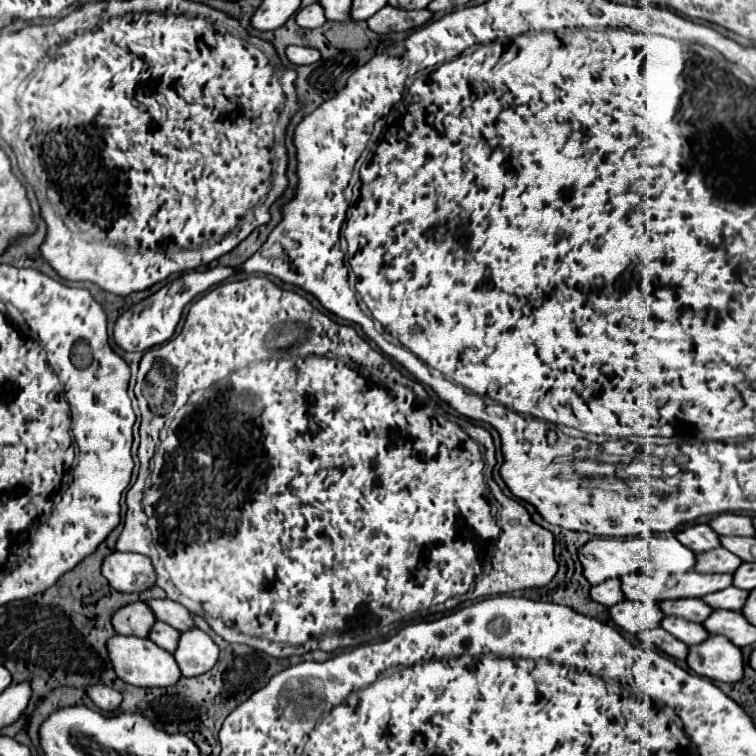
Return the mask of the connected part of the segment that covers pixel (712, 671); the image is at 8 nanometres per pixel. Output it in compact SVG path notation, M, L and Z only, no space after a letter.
M712 635L706 643L692 645L686 661L694 673L712 681L734 683L744 675L742 649L722 635Z

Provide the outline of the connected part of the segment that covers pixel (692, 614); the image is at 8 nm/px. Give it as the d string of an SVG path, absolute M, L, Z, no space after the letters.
M698 597L690 599L674 599L674 601L662 601L660 603L664 615L678 615L682 619L690 619L694 623L704 623L708 615L714 611L708 603L704 603Z

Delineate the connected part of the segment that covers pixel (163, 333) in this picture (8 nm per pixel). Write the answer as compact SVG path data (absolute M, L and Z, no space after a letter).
M216 267L212 271L190 271L184 273L180 277L176 277L174 281L166 283L160 291L156 291L152 297L146 297L144 301L136 303L134 307L130 307L126 313L122 313L114 325L114 343L124 349L124 351L146 351L150 347L162 345L166 343L172 335L174 329L182 317L184 307L200 293L204 293L206 289L210 289L212 285L218 285L220 281L228 279L230 275L234 275L236 269L230 267Z

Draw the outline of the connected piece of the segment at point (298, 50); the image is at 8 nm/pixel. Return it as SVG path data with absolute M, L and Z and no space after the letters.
M290 45L286 49L286 55L294 65L310 65L310 63L316 63L320 59L318 49L314 49L314 47L298 47L298 45Z

